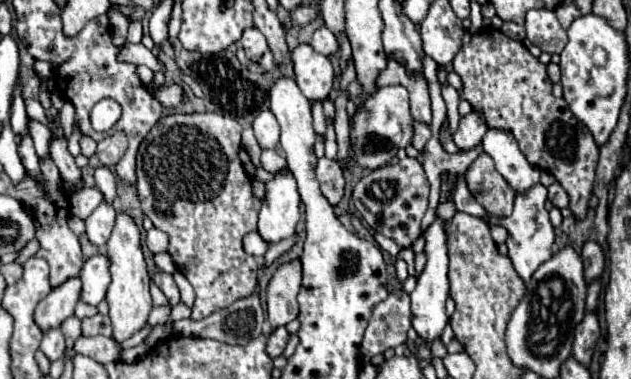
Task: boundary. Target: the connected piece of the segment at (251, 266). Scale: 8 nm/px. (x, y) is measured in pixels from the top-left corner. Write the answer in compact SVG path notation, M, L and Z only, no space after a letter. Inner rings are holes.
M171 114L161 116L137 152L137 194L141 210L151 218L153 226L169 236L169 254L179 272L187 276L195 288L195 304L191 320L203 320L209 314L227 308L239 298L255 292L259 264L243 250L243 236L257 230L261 200L251 192L251 178L239 160L241 126L221 114Z

